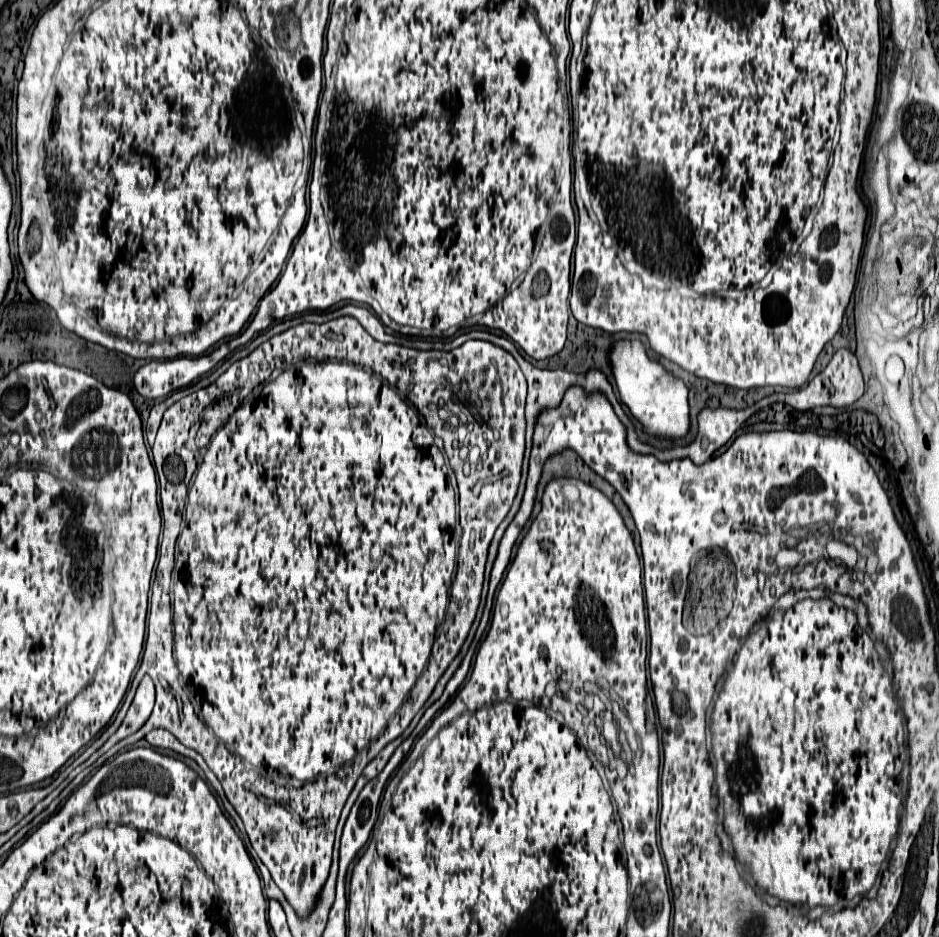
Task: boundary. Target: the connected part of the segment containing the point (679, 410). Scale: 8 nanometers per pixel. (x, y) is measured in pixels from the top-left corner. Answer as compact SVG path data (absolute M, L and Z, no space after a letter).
M618 341L610 353L610 361L620 401L632 411L632 415L644 425L648 433L664 437L684 437L688 433L688 389L682 379L672 377L662 365L648 359L640 341Z

